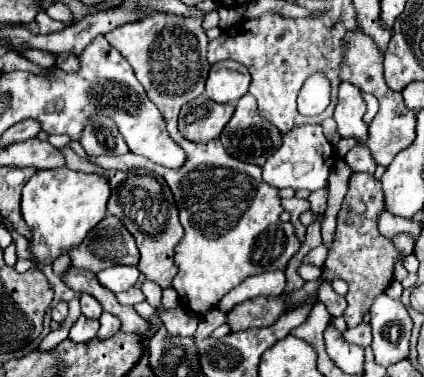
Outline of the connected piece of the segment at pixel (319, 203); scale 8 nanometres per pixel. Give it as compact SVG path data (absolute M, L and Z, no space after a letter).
M324 187L324 189L318 189L318 191L314 191L314 193L310 193L310 197L308 197L310 209L312 209L314 213L326 211L326 199L328 199L328 189L326 189L326 187Z

